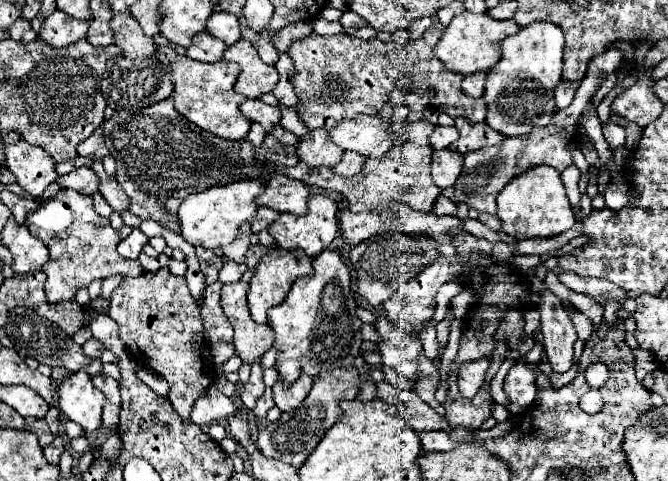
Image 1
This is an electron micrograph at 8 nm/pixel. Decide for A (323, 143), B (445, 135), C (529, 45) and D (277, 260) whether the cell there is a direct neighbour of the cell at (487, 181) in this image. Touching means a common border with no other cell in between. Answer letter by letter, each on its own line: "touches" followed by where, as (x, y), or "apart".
A: apart
B: apart
C: touches (533, 128)
D: apart

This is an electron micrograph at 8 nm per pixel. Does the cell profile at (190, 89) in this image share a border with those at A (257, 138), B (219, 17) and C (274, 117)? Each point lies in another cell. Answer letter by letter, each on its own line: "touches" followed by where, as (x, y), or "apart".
A: touches (249, 130)
B: apart
C: touches (242, 112)

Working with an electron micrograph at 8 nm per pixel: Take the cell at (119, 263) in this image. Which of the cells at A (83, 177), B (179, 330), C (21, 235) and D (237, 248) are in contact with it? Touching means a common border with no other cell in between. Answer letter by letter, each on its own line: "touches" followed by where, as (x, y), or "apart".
A: touches (77, 190)
B: touches (134, 277)
C: touches (42, 242)
D: apart

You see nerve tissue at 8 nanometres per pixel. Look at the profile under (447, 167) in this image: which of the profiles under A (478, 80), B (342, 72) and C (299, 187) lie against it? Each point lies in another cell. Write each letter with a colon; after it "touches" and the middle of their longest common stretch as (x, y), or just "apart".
A: apart
B: apart
C: apart

